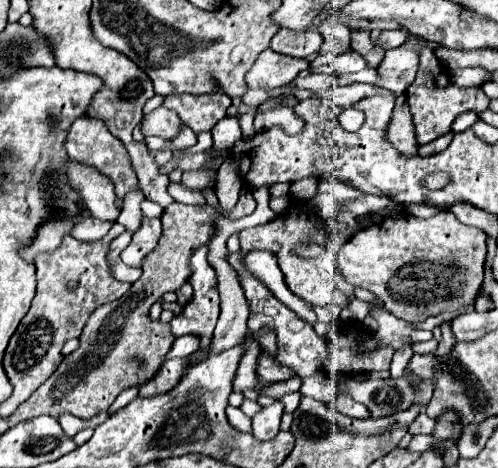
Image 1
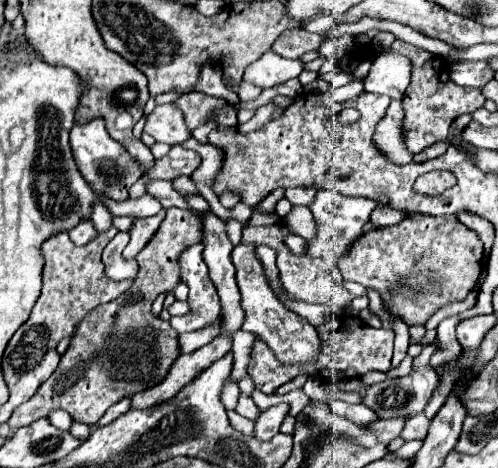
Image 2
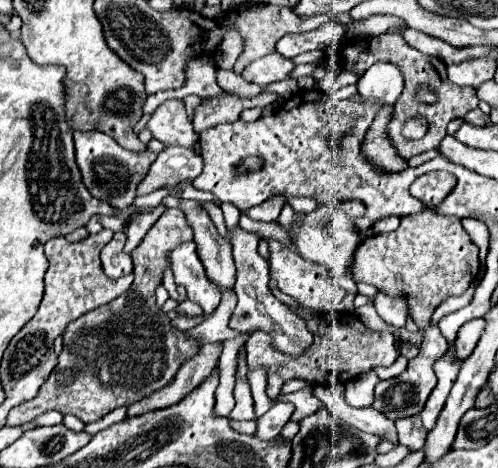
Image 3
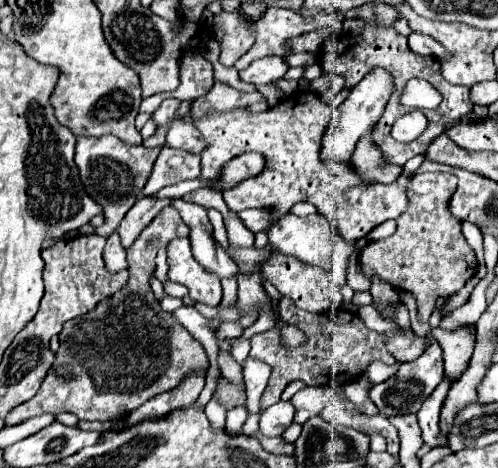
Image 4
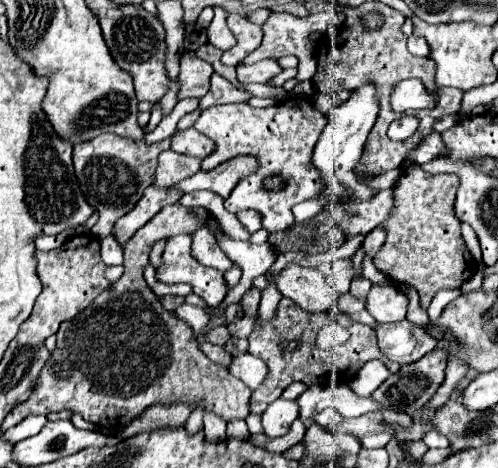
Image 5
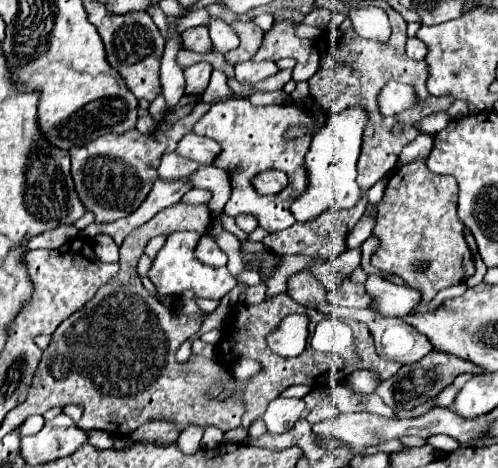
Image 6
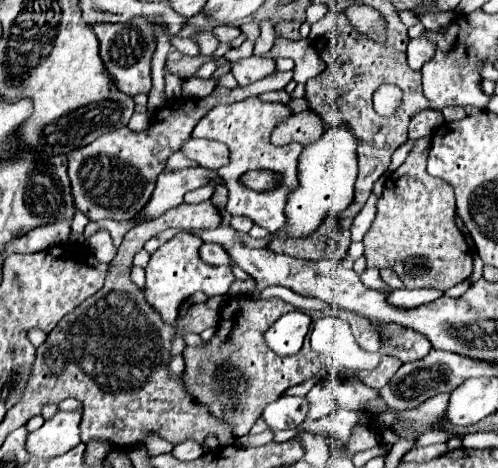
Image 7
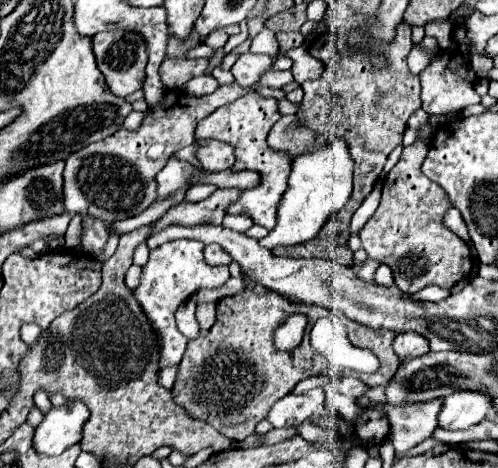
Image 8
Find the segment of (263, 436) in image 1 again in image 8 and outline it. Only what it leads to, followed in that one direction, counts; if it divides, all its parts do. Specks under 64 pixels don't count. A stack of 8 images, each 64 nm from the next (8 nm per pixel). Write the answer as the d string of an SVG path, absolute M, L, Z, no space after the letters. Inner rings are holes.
M288 394L270 408L268 422L274 428L290 428L306 422L312 416L312 412L314 412L314 404L306 394L302 396Z

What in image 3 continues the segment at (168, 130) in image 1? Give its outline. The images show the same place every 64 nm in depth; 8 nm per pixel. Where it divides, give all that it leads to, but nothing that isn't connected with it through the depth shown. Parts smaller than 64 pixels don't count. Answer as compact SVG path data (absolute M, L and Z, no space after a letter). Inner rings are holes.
M168 100L162 106L156 108L156 112L150 116L146 128L152 132L152 136L168 146L186 146L190 148L198 134L194 132L182 100Z

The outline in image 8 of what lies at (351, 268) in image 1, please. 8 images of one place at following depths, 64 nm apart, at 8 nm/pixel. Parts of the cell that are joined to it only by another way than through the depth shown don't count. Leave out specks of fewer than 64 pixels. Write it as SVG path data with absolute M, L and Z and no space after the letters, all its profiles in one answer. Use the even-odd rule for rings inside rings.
M416 140L404 148L400 162L384 180L378 210L360 232L362 248L368 252L368 258L388 264L394 272L396 286L410 294L430 284L450 290L472 270L470 248L444 226L444 214L450 210L446 190L422 174L426 154L428 140Z

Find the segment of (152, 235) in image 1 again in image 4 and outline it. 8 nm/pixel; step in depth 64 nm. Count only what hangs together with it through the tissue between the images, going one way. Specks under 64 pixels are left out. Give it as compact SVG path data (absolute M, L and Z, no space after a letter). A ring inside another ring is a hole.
M144 196L140 198L130 210L128 214L124 216L122 224L118 226L118 234L122 236L122 246L124 248L130 248L136 238L140 236L140 232L158 216L158 212L162 208L166 208L170 204L170 200L154 200L150 196Z

